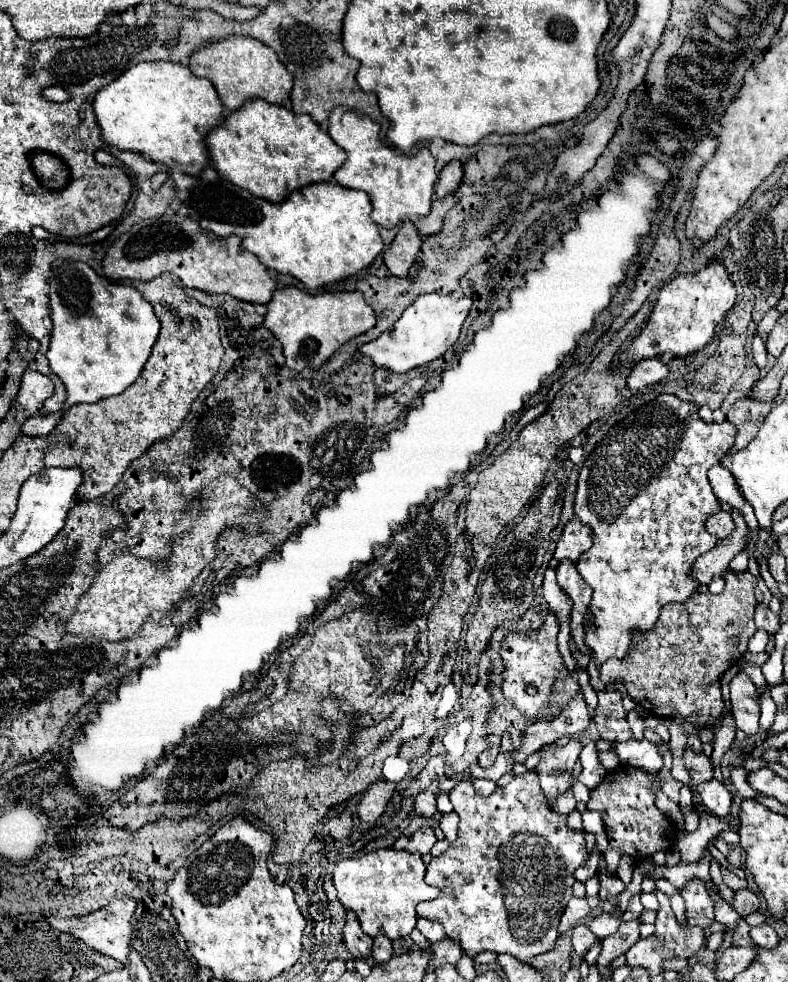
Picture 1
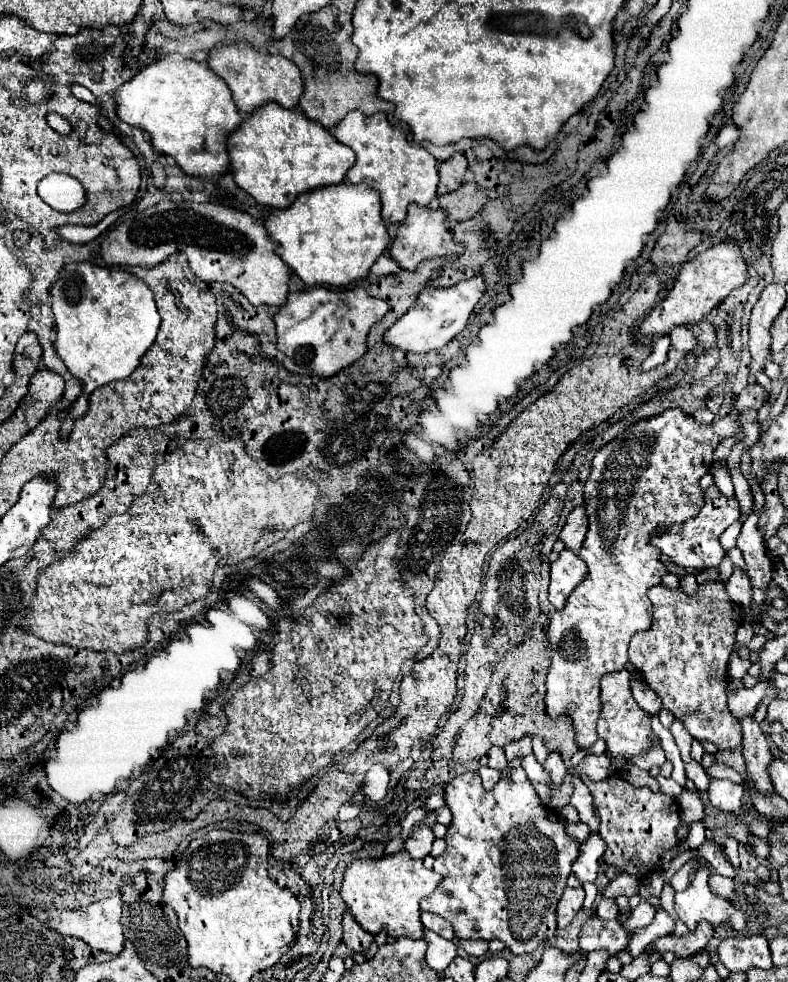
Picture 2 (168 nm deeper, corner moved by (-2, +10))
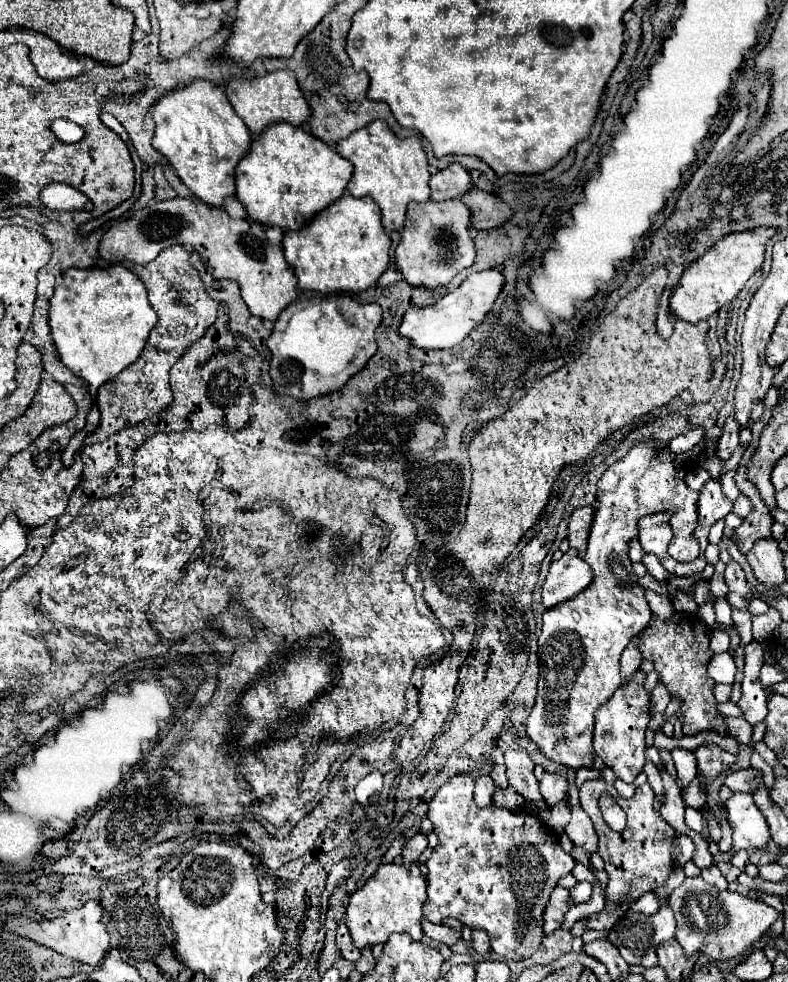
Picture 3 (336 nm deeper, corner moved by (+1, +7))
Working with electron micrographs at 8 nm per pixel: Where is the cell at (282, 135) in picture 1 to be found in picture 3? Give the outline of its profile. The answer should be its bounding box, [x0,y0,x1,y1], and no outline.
[235,123,353,231]

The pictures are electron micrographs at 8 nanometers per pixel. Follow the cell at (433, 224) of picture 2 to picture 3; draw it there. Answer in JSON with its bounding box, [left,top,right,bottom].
[395,199,475,287]

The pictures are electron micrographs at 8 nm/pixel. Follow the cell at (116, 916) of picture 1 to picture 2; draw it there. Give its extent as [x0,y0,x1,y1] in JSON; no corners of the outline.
[46,894,124,954]

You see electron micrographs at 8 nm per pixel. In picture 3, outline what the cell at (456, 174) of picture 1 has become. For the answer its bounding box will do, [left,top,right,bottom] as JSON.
[429,163,471,201]

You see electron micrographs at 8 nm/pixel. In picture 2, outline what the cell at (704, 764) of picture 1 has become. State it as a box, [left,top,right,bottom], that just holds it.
[708,762,744,784]

